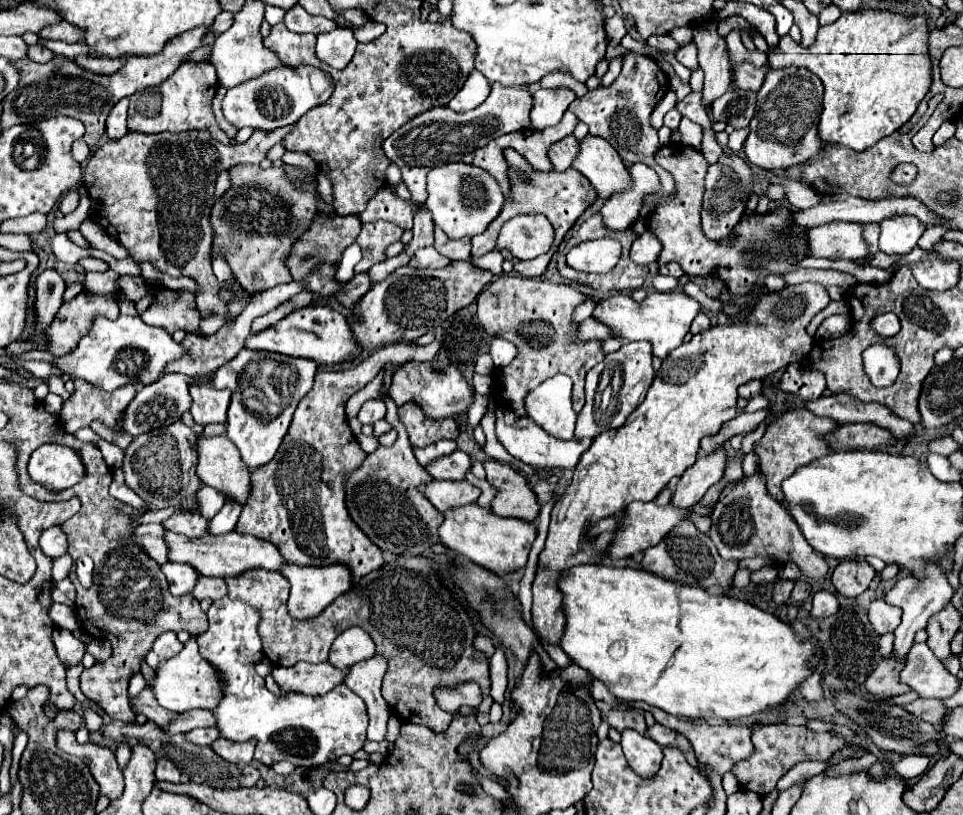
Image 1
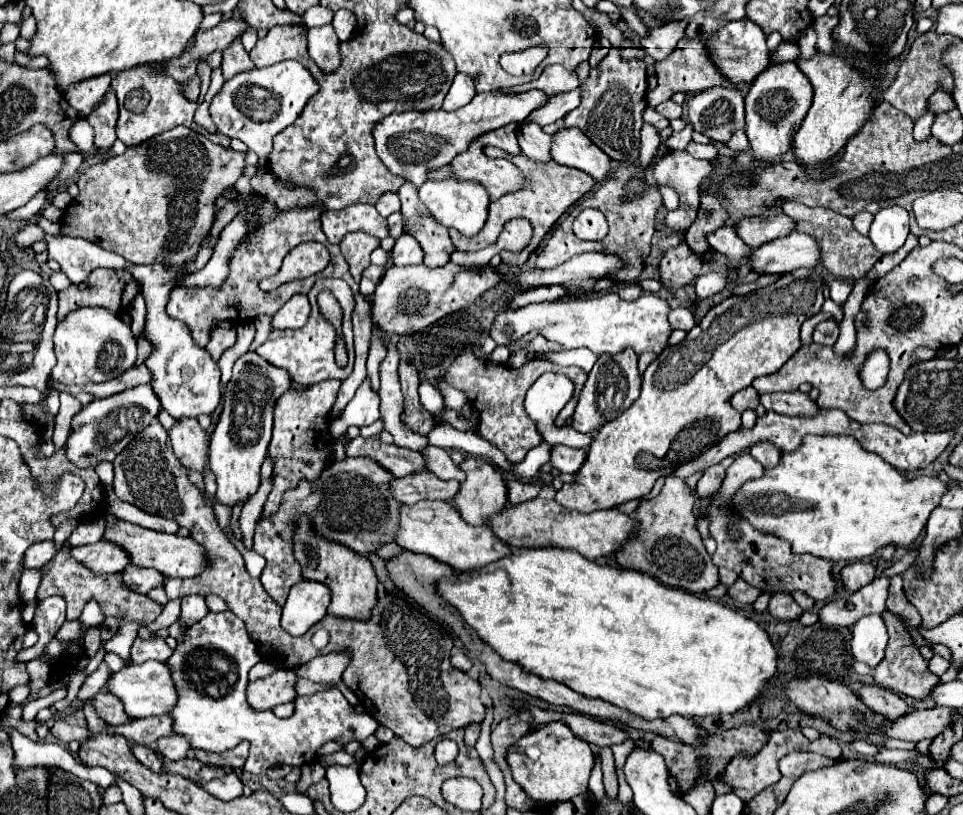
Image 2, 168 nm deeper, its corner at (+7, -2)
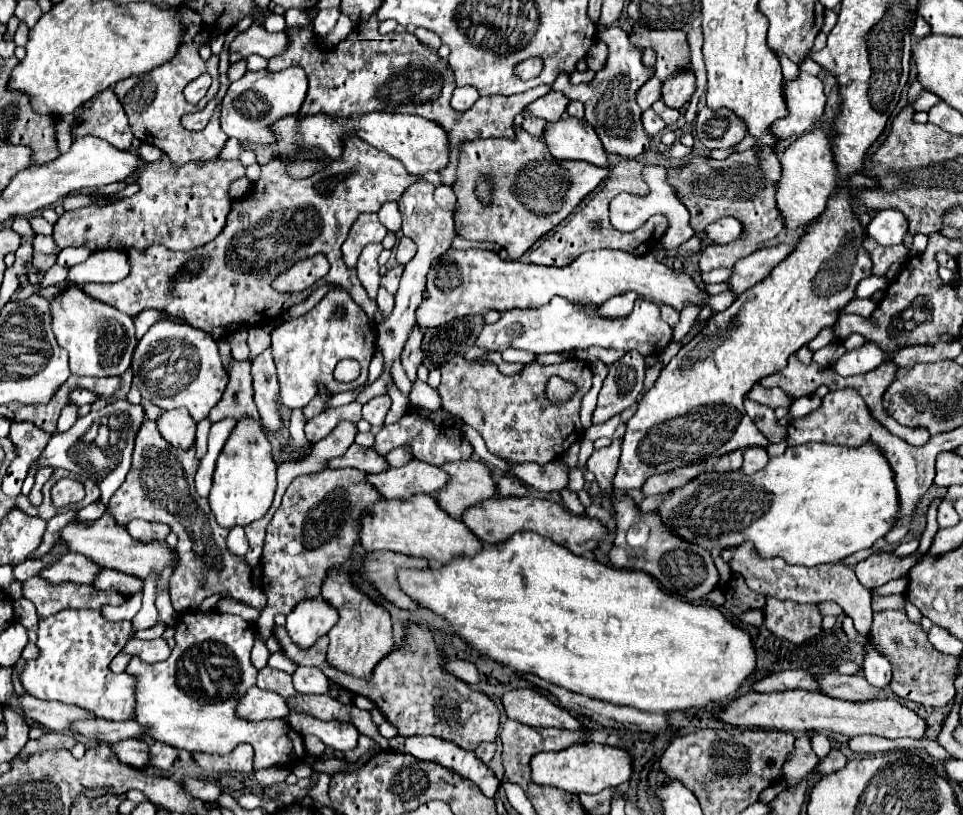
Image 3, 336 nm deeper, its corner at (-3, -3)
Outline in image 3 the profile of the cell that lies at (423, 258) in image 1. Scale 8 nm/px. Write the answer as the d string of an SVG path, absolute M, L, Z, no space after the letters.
M406 236L398 238L398 244L396 244L396 260L400 264L408 264L414 258L414 254L416 254L414 242L410 242L410 238L406 238Z

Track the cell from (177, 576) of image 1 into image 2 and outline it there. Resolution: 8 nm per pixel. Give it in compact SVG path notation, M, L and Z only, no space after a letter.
M128 565L122 573L124 583L144 595L158 587L164 587L166 581L166 577L160 577L160 573L156 573L156 569L136 569L136 565Z

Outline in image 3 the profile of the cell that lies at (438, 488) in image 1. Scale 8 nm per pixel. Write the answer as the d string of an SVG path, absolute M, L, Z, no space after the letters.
M410 460L400 468L366 474L366 482L372 484L384 498L408 498L412 494L436 494L448 482L448 474L438 466Z

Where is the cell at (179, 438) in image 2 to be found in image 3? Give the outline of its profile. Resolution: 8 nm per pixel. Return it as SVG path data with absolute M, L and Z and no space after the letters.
M176 408L176 410L164 410L158 418L158 432L162 438L182 450L188 450L194 440L196 440L196 422L188 414L186 408Z

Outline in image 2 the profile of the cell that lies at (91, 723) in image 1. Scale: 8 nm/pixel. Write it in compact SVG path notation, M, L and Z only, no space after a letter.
M100 663L100 667L92 675L88 675L86 681L84 681L84 685L80 687L78 701L88 701L88 697L92 697L94 693L98 693L106 685L108 677L110 677L110 669L104 663Z

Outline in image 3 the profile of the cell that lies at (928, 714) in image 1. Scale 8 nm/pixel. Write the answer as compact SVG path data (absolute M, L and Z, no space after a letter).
M820 674L818 678L818 688L822 694L838 700L852 700L852 702L862 702L876 698L880 690L870 686L862 674L854 676L840 676L840 674Z

